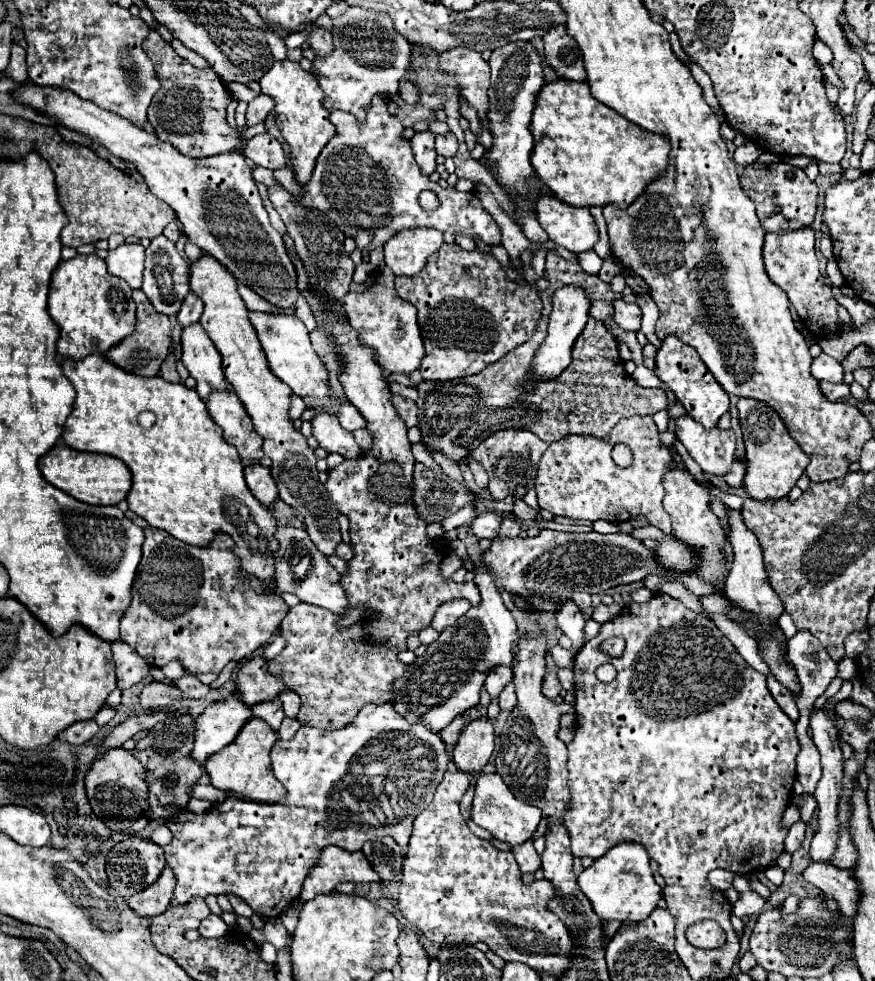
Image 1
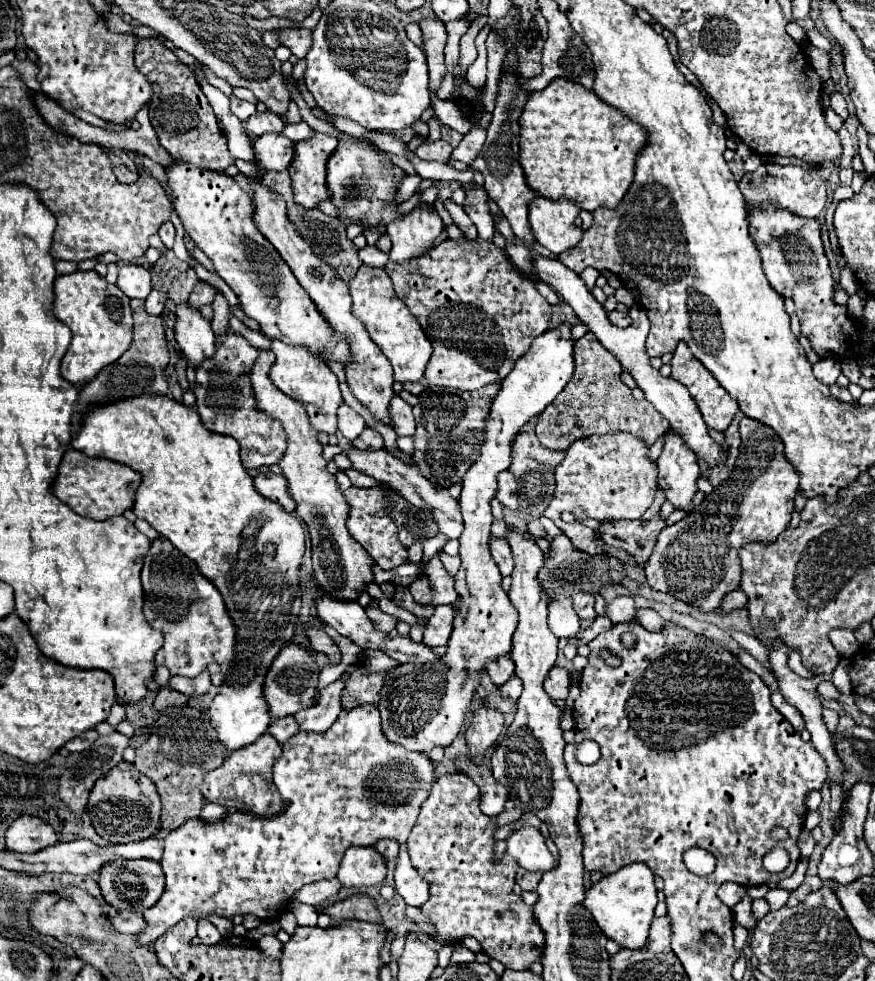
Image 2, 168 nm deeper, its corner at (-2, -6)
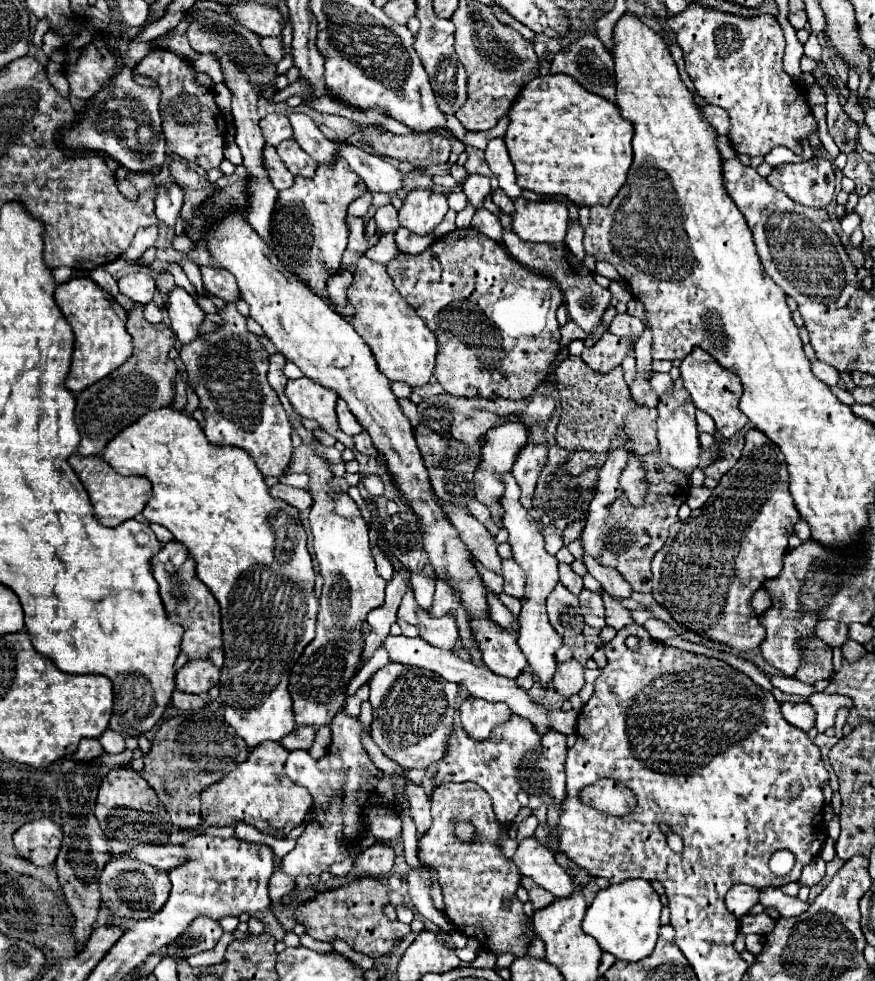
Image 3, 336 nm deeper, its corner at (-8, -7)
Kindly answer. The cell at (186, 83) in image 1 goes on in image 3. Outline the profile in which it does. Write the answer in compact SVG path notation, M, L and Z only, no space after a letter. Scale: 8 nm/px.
M156 48L138 62L136 72L154 78L162 90L160 114L162 114L162 130L166 136L168 152L180 156L190 164L200 164L206 170L220 168L224 160L226 122L220 108L214 102L214 92L194 82L190 72L190 62L186 58L176 56L170 50Z

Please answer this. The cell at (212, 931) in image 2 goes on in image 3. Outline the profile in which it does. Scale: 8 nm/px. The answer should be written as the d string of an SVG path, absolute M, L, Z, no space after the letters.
M196 918L186 928L186 932L182 934L182 950L180 950L180 954L184 958L188 958L188 956L192 956L196 952L210 950L210 948L214 948L218 944L222 934L224 934L224 930L216 920Z

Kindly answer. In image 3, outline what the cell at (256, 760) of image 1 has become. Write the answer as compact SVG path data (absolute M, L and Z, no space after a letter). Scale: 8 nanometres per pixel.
M264 742L250 750L246 762L238 764L228 776L202 792L202 818L206 824L232 826L236 820L256 826L260 832L282 838L292 828L300 826L312 808L312 800L304 788L292 784L284 776L288 750L280 742Z

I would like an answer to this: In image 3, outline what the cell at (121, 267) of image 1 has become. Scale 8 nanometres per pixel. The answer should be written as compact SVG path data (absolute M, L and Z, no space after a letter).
M144 272L126 274L126 276L118 278L118 286L120 286L120 292L126 294L130 300L142 302L142 304L148 304L156 292L156 282L152 280L152 276L144 274Z

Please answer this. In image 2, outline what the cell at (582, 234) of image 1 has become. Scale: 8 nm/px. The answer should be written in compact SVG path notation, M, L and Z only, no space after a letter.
M536 197L534 203L528 203L528 223L534 239L552 255L560 255L562 251L574 247L582 239L582 229L574 227L574 219L578 217L578 213L580 213L580 207L570 203L568 199L552 201L546 197Z

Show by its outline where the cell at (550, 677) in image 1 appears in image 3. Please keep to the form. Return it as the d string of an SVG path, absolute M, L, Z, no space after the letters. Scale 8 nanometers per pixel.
M568 660L568 662L558 664L552 686L564 698L578 694L580 688L584 686L584 668L576 660Z

